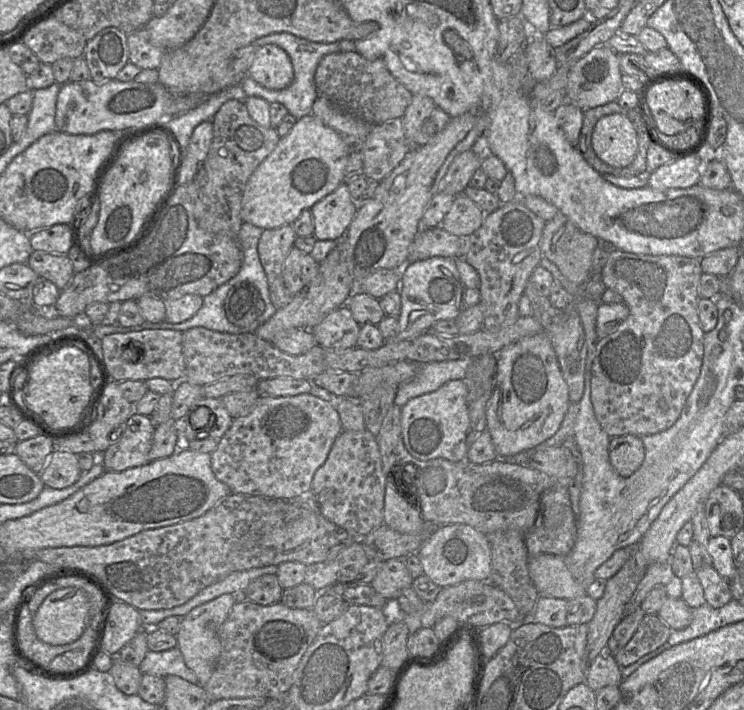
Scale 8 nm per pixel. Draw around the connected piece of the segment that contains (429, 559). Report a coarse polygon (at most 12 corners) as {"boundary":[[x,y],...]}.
{"boundary":[[467,524],[435,528],[416,552],[440,588],[490,582],[488,536]]}

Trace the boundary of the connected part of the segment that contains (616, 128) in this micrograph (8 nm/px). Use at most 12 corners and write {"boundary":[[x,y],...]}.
{"boundary":[[625,114],[596,123],[592,147],[604,163],[626,167],[638,144]]}

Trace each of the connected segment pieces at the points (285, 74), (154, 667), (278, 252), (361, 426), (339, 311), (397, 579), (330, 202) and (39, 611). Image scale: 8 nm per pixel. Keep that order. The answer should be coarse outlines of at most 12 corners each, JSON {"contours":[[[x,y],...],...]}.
{"contours":[[[277,45],[259,47],[247,76],[270,90],[287,88],[294,71]],[[178,647],[149,650],[142,674],[161,678],[175,675],[198,684]],[[292,225],[263,230],[258,255],[277,310],[293,297],[282,270],[296,237]],[[313,387],[312,395],[328,401],[343,430],[366,429],[357,401]],[[340,306],[310,329],[328,349],[357,347],[360,324]],[[403,559],[384,561],[371,582],[387,600],[411,587]],[[346,183],[309,210],[315,239],[338,241],[357,211]],[[62,588],[35,610],[38,639],[53,646],[79,639],[89,597]]]}

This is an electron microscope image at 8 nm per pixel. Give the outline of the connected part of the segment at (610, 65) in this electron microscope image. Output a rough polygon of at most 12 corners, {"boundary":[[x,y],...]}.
{"boundary":[[599,45],[571,67],[567,101],[582,110],[623,91],[619,54]]}

